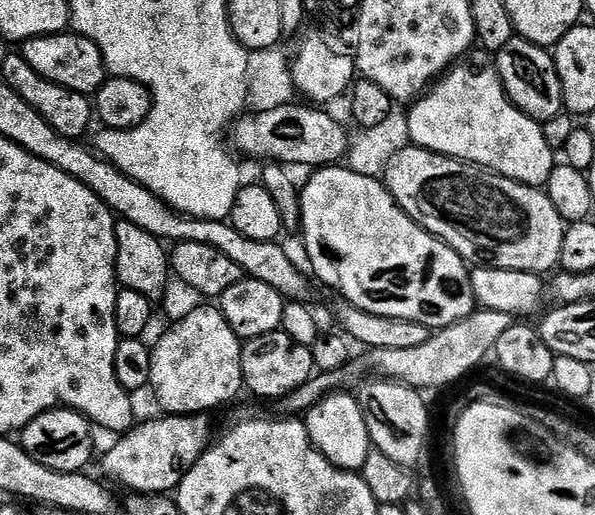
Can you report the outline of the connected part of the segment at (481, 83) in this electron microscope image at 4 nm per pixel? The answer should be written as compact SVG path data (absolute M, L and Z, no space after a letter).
M452 66L430 88L431 95L424 94L410 104L411 112L407 115L407 131L411 134L410 142L427 151L434 151L436 155L462 159L465 163L494 171L496 175L503 175L518 183L542 188L557 164L556 152L549 145L549 141L545 141L543 123L540 120L531 119L521 109L514 107L511 98L505 93L498 71L494 69L474 71L471 67L459 66Z

